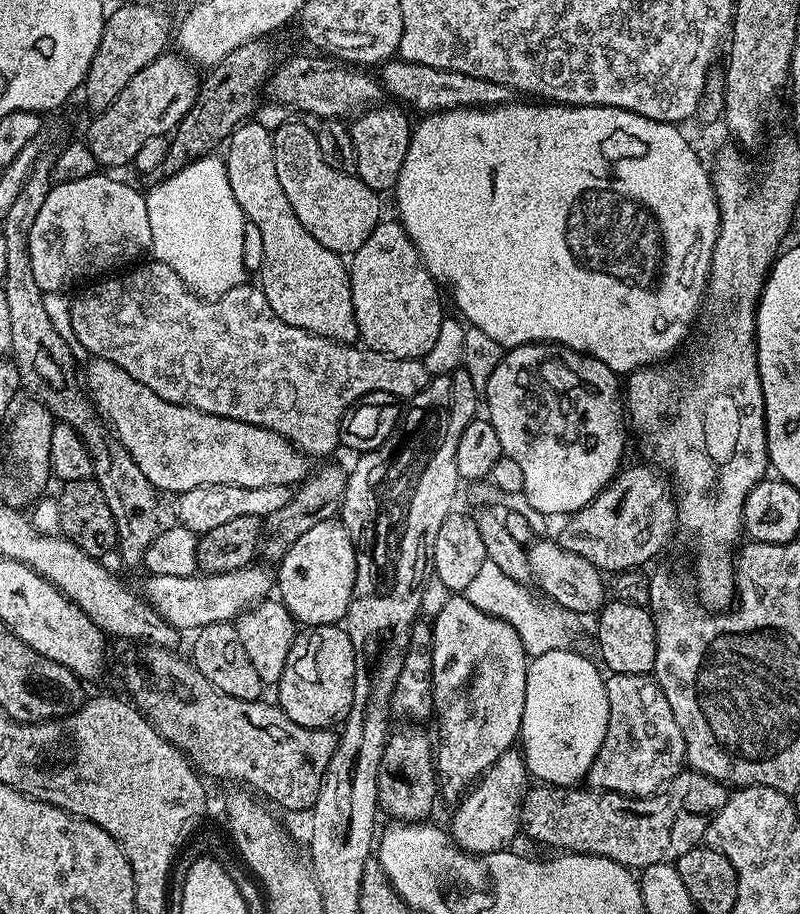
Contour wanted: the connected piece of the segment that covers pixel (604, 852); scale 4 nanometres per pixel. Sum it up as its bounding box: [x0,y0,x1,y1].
[520,770,730,870]

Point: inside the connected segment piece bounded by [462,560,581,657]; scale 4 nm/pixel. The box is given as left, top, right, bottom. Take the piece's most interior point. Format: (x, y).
(494, 593)

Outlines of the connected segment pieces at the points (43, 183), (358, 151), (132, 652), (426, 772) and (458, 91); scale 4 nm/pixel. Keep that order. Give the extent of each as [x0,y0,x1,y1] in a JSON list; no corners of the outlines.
[[2,154,161,565],[350,103,413,194],[116,642,338,813],[378,723,438,822],[378,58,514,114]]

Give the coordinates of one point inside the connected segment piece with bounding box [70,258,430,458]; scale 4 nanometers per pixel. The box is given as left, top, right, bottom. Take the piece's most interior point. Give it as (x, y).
(231, 356)

